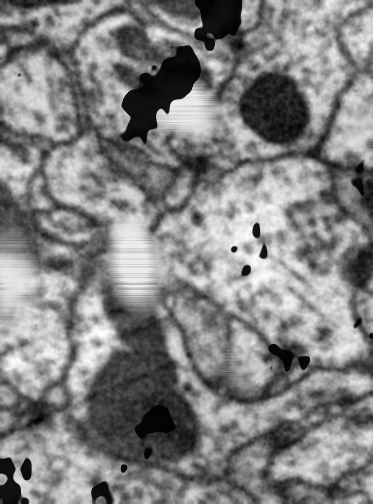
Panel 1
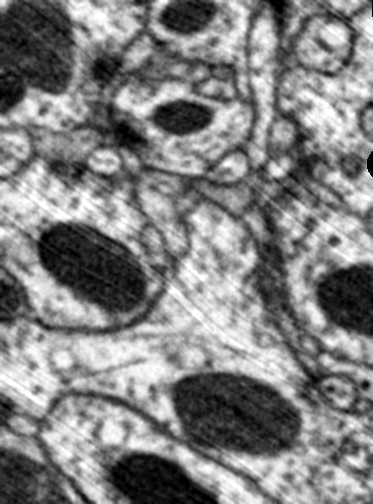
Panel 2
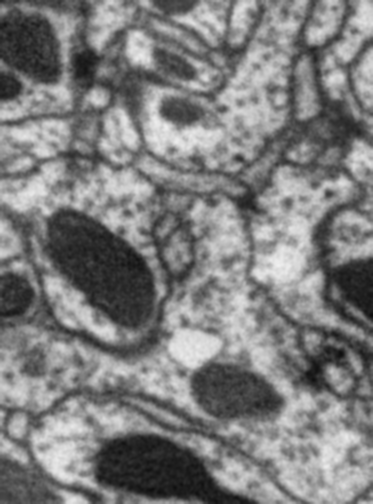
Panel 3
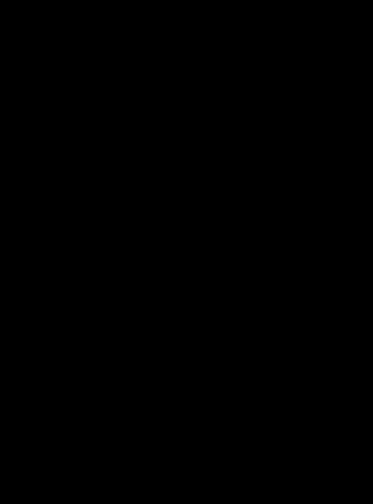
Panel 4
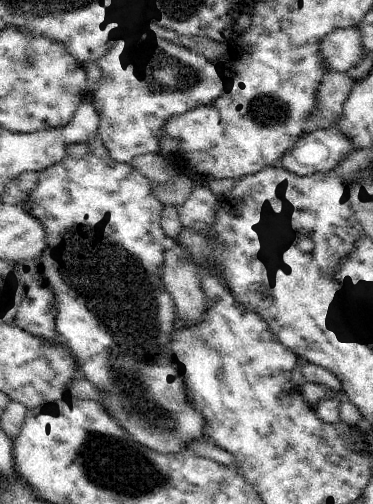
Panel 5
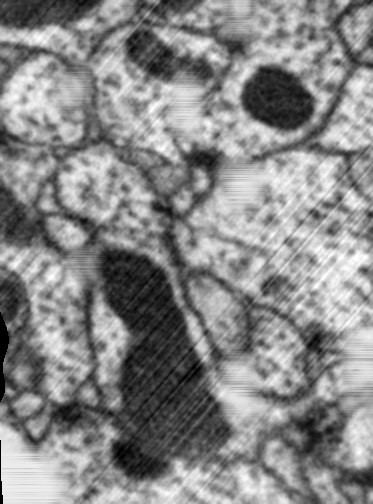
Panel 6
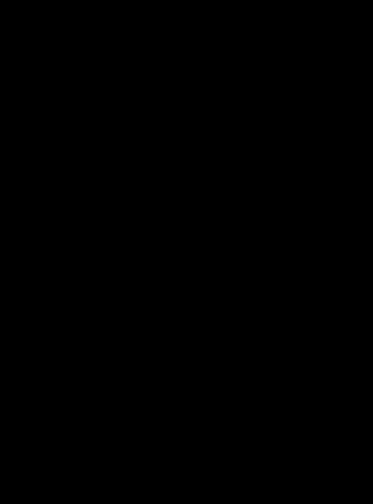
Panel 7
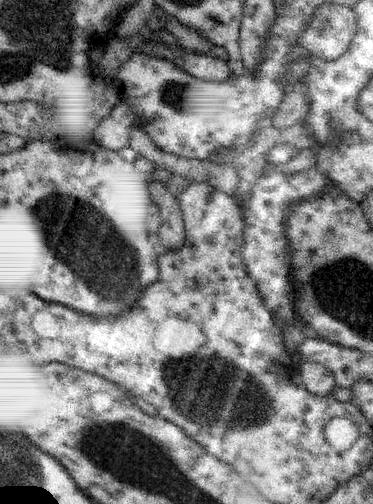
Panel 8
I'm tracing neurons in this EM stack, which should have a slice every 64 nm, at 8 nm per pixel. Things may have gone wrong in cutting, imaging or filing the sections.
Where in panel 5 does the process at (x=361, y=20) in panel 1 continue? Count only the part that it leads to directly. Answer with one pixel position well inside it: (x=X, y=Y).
(x=342, y=49)

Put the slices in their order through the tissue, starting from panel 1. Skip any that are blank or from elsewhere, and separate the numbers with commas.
1, 6, 5, 3, 8, 2

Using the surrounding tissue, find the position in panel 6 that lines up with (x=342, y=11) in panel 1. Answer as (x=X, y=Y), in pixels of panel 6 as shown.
(x=342, y=3)

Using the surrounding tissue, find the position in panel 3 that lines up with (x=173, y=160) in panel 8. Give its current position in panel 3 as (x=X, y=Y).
(x=177, y=180)

